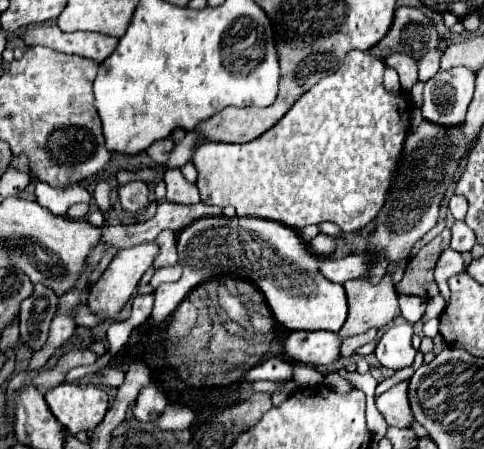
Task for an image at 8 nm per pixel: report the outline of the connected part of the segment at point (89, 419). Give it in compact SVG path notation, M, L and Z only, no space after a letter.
M62 383L46 393L46 403L54 417L72 433L80 431L94 431L110 403L108 395L94 385L74 385L74 383Z

